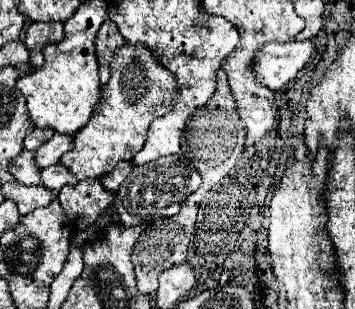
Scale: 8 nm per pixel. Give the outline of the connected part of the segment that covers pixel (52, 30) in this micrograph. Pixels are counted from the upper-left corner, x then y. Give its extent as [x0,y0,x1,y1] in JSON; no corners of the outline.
[26,22,64,68]

